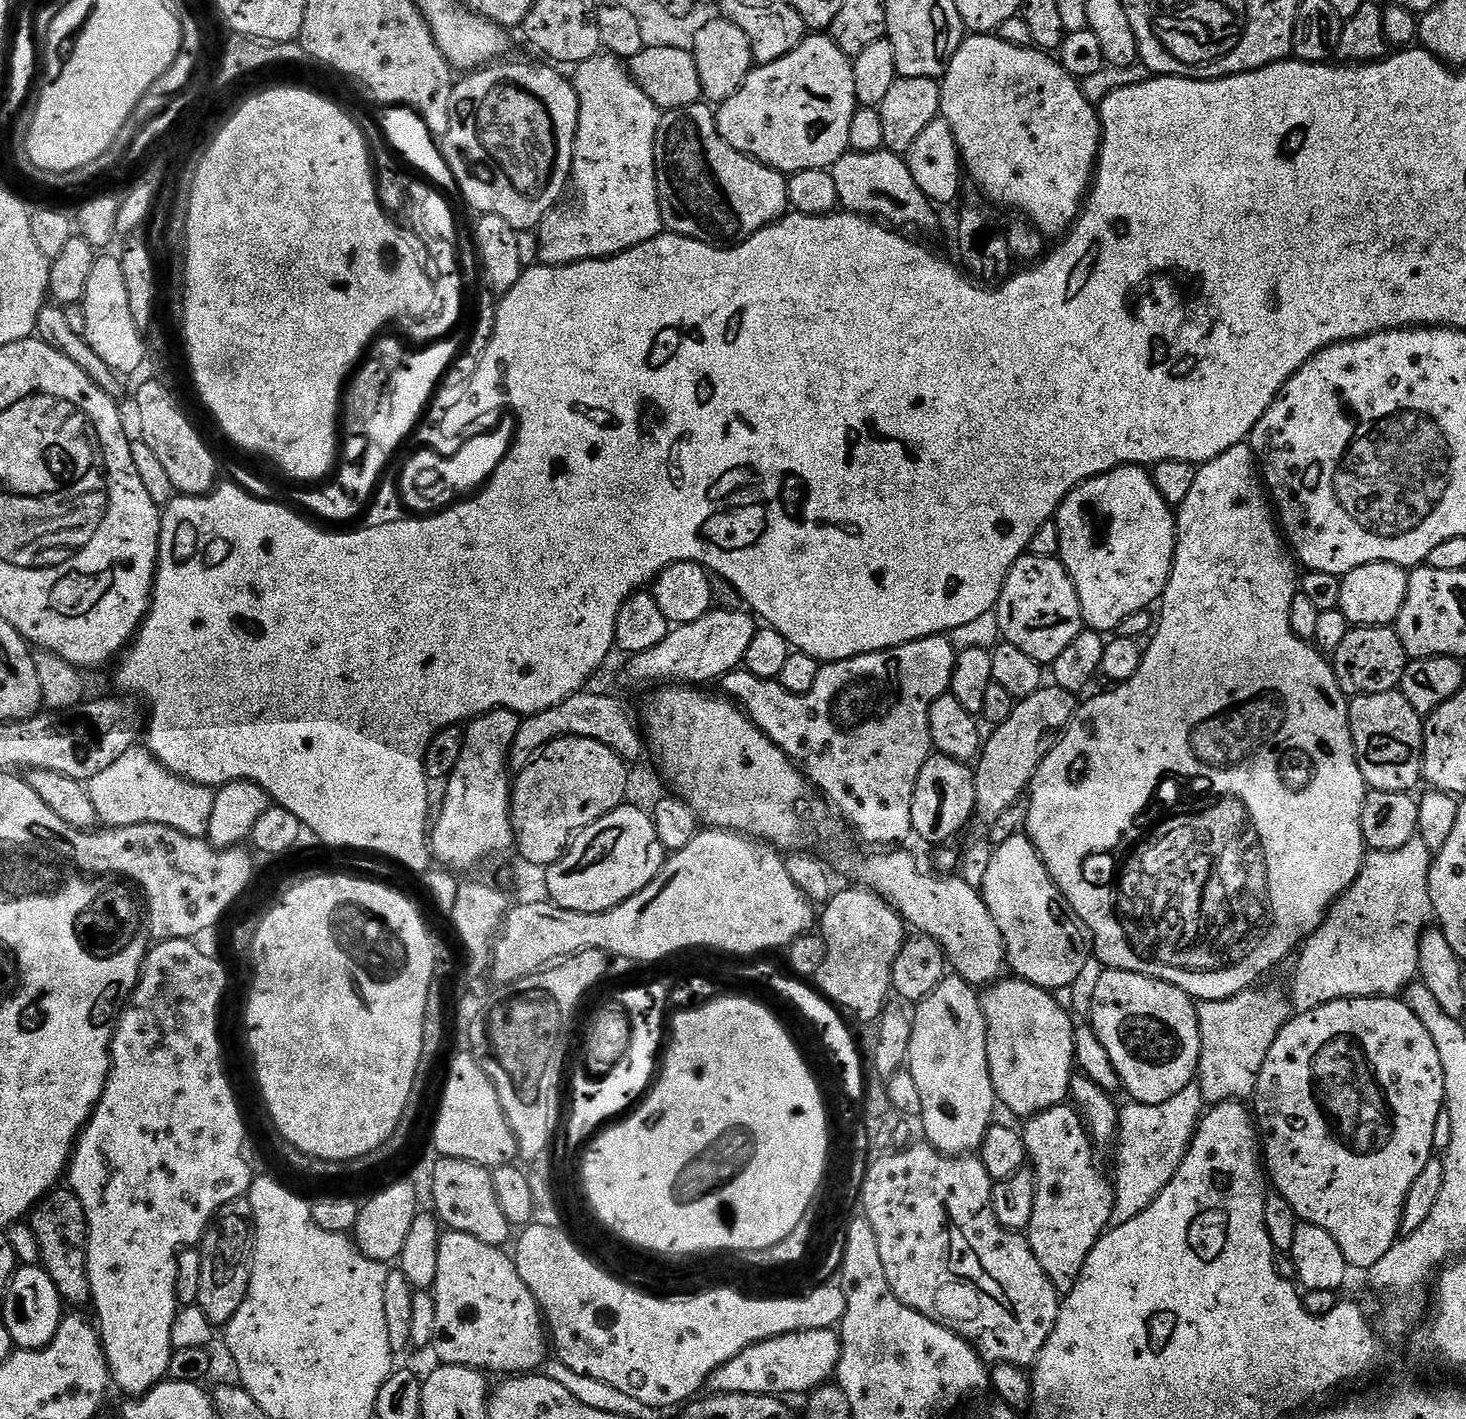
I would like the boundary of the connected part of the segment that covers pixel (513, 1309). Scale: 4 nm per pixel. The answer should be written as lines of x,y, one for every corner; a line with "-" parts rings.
448,1230
441,1235
438,1246
438,1278
434,1289
438,1322
436,1337
432,1340
432,1348
440,1364
479,1368
488,1374
532,1374
549,1355
550,1344
546,1339
546,1324
542,1319
540,1303
526,1282
522,1282
515,1259
506,1253
507,1251
494,1246
486,1246
486,1242
478,1242
478,1238
470,1238
470,1234

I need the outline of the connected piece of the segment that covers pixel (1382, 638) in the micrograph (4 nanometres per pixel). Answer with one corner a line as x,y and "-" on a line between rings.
1353,627
1346,634
1342,646
1331,657
1332,671
1345,696
1369,696
1399,689
1400,679
1409,662
1409,654
1402,646
1395,627
1382,628

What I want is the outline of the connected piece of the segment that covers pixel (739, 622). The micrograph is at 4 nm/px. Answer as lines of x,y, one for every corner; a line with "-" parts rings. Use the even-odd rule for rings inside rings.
713,607
698,622
675,625
654,646
654,650
629,655
624,664
624,680
628,684
651,686
704,686
707,680
719,681
744,663
746,649
754,642
758,620
751,611

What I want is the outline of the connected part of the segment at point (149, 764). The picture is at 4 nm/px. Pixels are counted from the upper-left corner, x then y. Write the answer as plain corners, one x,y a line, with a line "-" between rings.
135,746
127,750
118,762
111,763
102,774
88,781
86,787
90,802
94,802
96,819
101,825
116,828
158,823
184,835
207,837
216,792
201,784
190,784
180,776
173,776
168,769
161,768
152,753
143,747

